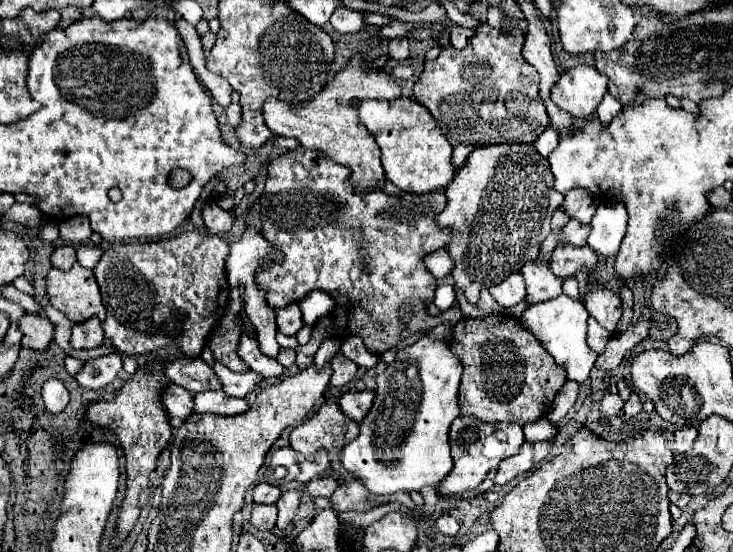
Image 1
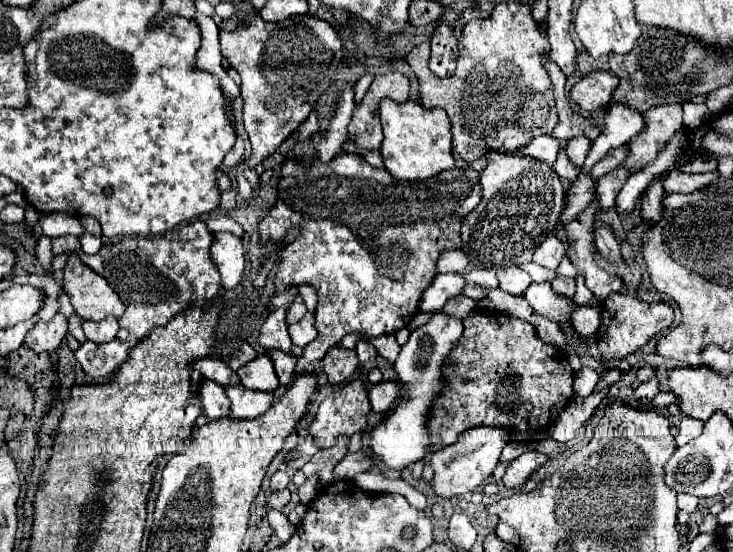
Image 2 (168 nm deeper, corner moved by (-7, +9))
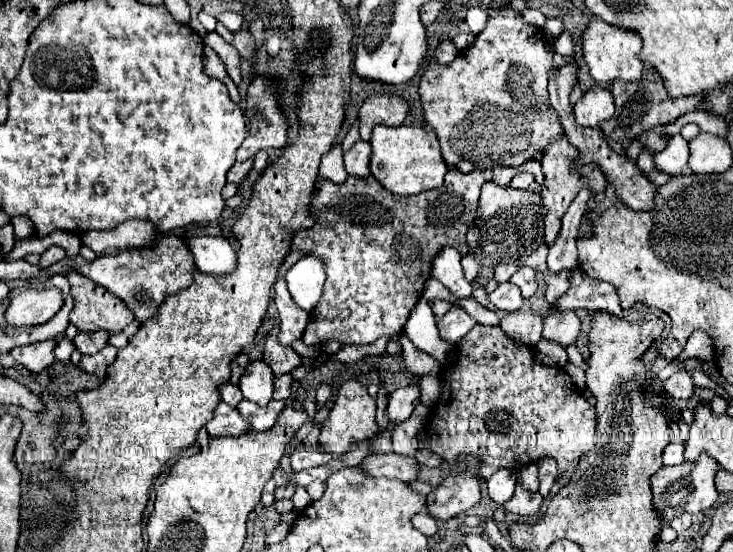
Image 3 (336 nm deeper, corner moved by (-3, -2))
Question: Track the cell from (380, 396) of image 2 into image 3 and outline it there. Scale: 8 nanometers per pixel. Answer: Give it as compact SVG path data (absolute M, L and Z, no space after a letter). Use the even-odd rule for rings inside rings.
M406 386L406 388L394 390L390 394L390 402L388 402L388 408L386 408L390 422L394 422L394 424L404 422L414 412L414 406L416 406L418 400L420 400L420 388Z

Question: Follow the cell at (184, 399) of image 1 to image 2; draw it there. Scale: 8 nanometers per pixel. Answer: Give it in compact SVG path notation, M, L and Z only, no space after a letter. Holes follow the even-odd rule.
M204 379L198 385L198 391L194 393L194 397L200 401L202 413L208 419L220 419L220 417L230 415L230 401L228 401L222 385L218 385L210 379Z

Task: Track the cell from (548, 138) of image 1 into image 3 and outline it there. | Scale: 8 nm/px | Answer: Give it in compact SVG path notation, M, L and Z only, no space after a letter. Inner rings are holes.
M518 172L514 178L512 178L512 188L526 188L526 190L532 190L532 192L540 192L540 186L536 184L534 176L530 172Z

